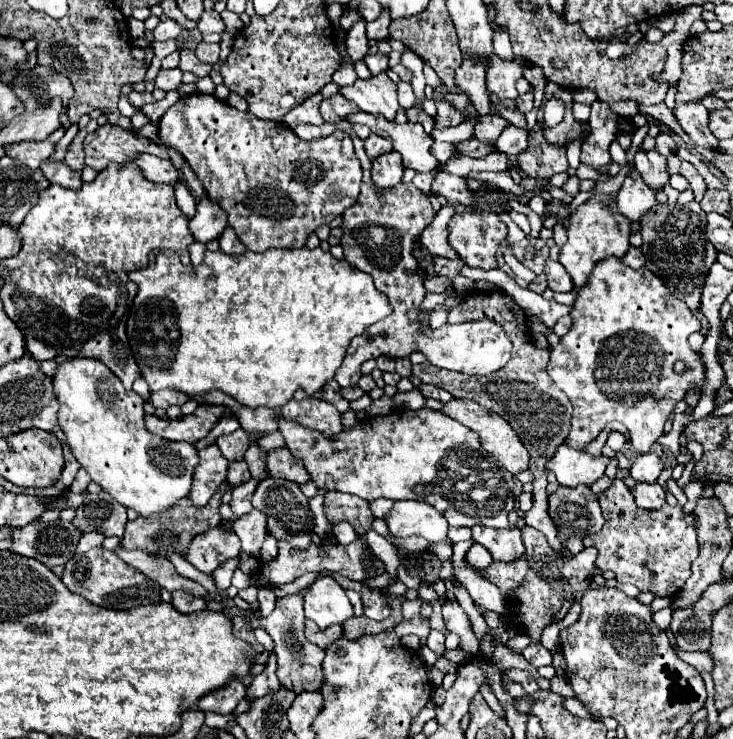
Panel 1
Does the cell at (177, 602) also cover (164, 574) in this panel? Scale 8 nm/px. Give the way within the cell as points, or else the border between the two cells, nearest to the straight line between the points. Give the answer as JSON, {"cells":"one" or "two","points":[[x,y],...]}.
{"cells":"two","points":[[172,593],[175,591],[184,591],[189,592],[194,596],[203,596],[205,599],[207,599]]}

